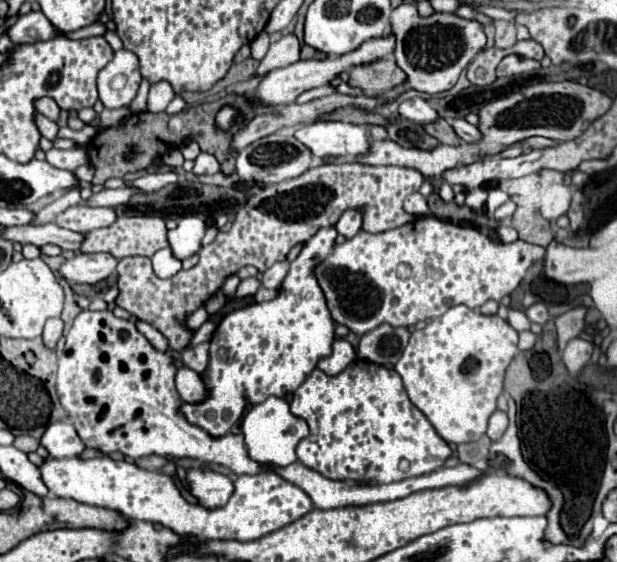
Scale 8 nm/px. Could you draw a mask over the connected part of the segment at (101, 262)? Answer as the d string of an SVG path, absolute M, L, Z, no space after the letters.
M77 253L61 267L61 273L67 281L93 285L109 277L115 271L115 267L117 267L117 259L109 253L91 253L91 255Z

